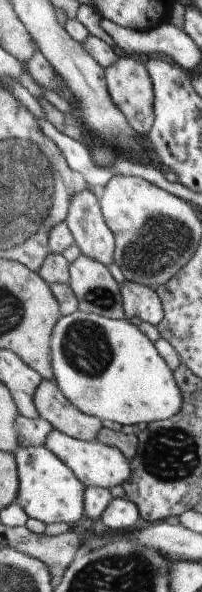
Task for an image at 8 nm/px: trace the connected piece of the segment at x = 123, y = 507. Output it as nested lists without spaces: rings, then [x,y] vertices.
[[[113,498],[102,514],[101,521],[106,527],[117,532],[132,532],[132,528],[138,526],[140,518],[140,510],[132,500]]]

